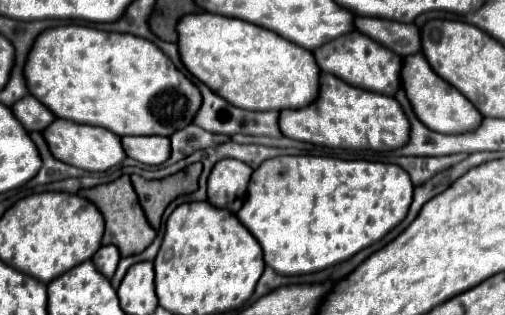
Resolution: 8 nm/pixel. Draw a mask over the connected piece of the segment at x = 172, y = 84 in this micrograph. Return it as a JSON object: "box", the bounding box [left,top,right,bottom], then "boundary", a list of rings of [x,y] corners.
{"box":[24,25,202,137],"boundary":[[[66,25],[40,33],[28,55],[24,75],[28,79],[30,93],[40,103],[48,105],[56,117],[98,125],[116,135],[152,133],[170,137],[176,131],[188,127],[202,105],[198,87],[182,71],[178,71],[168,55],[156,49],[152,41],[144,41],[142,37],[132,37],[126,33],[98,31],[82,25]]]}

